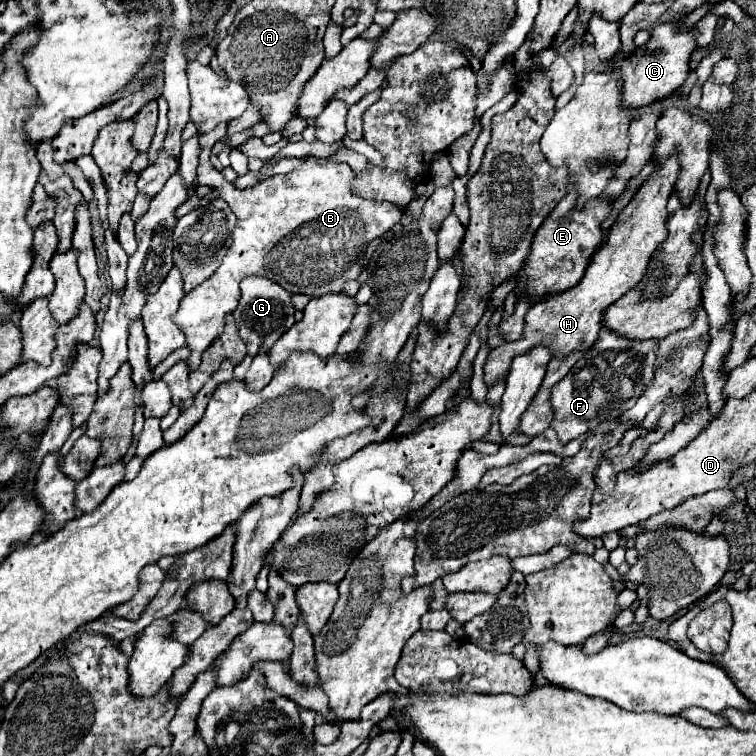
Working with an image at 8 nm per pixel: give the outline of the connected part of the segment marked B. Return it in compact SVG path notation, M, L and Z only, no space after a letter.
M202 149L197 167L197 183L211 185L221 193L237 217L233 245L227 249L217 271L181 299L175 323L185 331L191 357L189 369L201 363L201 353L223 333L225 315L233 313L239 301L239 281L245 275L261 275L279 283L289 293L321 297L341 291L349 279L361 273L361 257L369 243L393 229L403 209L393 203L363 199L351 189L355 173L347 163L335 159L303 159L301 167L287 175L273 175L255 187L237 189L209 161L211 149Z

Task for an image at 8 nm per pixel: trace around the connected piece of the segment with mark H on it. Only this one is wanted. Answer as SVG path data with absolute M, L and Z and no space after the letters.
M669 155L663 163L659 163L653 173L647 177L647 181L639 187L639 191L635 193L635 197L631 199L631 203L619 213L617 221L613 223L611 231L609 231L609 237L607 237L607 243L593 255L583 279L563 291L563 293L555 293L555 295L547 295L545 299L537 301L531 311L527 313L527 323L525 323L525 335L521 341L513 341L513 343L505 343L497 349L493 349L487 357L487 363L485 363L485 383L491 385L497 377L501 377L505 371L509 371L511 367L511 359L515 355L519 355L519 351L527 351L539 343L547 343L547 347L553 351L553 355L557 357L565 357L569 355L571 351L581 351L581 349L589 349L597 339L599 339L599 331L601 331L601 321L603 321L603 313L605 309L615 303L619 297L623 297L635 283L641 281L641 277L645 275L647 267L649 267L649 261L653 257L653 253L659 249L659 245L667 239L667 219L669 219L669 213L667 213L667 199L669 195L673 193L675 189L675 181L679 177L679 171L681 171L681 165L679 165L679 159L677 155Z

